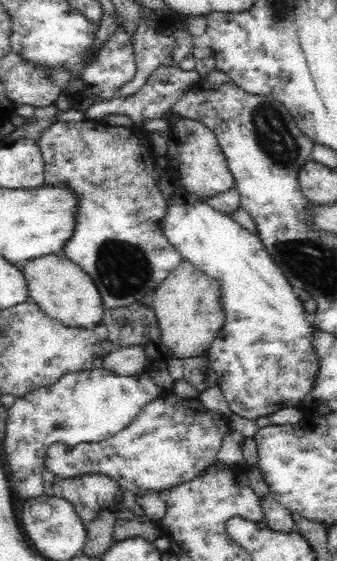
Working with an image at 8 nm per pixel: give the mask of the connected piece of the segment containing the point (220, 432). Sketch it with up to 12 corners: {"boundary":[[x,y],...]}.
{"boundary":[[166,393],[100,442],[53,443],[49,471],[136,496],[217,464],[229,421]]}

